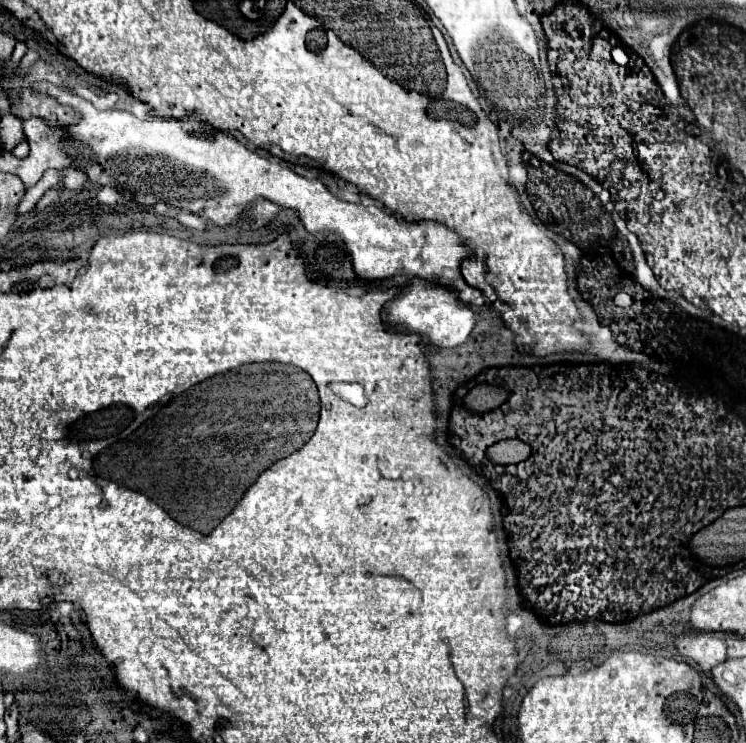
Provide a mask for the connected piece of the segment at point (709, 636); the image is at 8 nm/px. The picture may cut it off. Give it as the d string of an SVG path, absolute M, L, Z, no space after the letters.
M699 633L699 635L685 635L675 639L677 651L701 665L701 669L711 675L711 669L727 659L725 655L725 641L717 633Z

